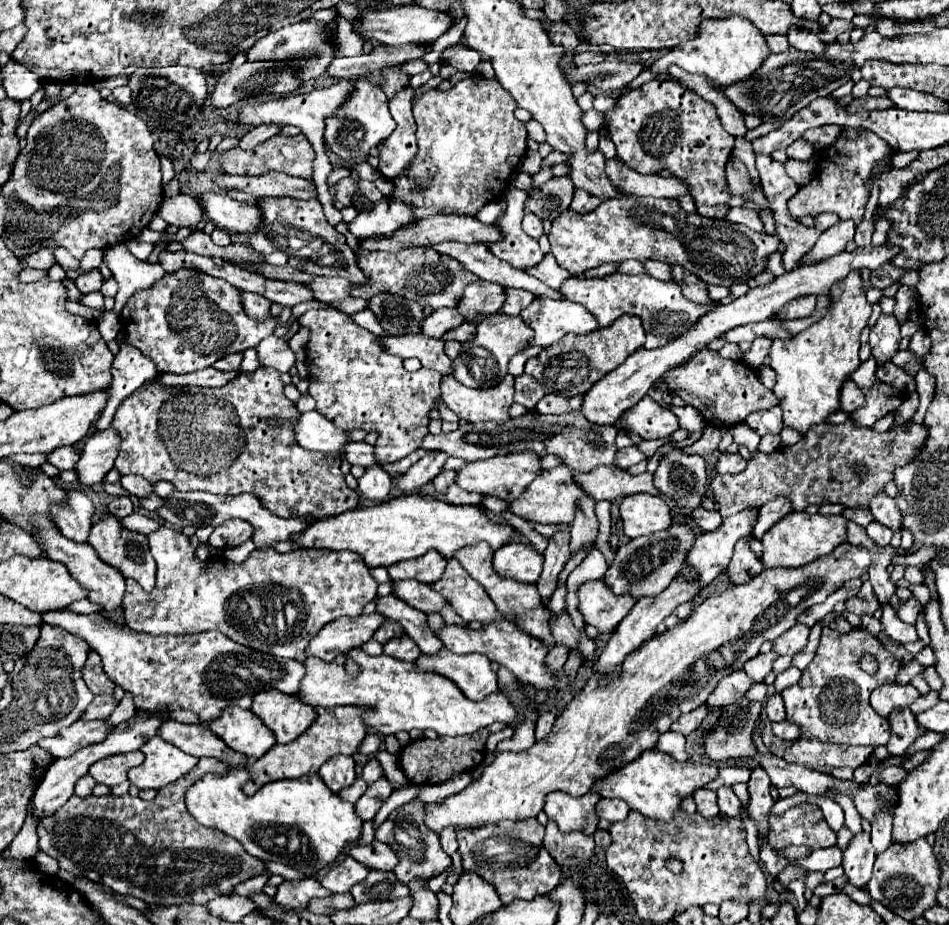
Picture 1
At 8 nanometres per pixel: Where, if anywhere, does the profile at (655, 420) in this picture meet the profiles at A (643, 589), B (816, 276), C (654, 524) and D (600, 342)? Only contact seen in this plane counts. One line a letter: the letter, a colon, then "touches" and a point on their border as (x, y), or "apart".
A: apart
B: touches (630, 408)
C: apart
D: apart

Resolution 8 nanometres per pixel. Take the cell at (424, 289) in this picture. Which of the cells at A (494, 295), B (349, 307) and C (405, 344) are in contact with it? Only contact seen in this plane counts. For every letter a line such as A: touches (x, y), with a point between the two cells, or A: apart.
A: touches (463, 290)
B: touches (359, 297)
C: apart

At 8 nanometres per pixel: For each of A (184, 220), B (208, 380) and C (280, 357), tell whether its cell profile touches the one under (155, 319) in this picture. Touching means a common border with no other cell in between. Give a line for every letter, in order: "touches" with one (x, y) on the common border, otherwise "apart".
A: apart
B: touches (187, 372)
C: touches (262, 339)

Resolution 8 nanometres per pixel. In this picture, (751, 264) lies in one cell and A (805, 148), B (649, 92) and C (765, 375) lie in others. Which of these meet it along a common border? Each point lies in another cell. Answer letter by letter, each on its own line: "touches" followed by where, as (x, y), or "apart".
A: apart
B: touches (709, 217)
C: apart

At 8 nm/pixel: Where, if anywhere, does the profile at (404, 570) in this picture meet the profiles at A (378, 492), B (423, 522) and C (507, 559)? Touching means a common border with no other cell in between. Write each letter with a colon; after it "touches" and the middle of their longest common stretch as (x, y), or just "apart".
A: apart
B: touches (420, 556)
C: apart

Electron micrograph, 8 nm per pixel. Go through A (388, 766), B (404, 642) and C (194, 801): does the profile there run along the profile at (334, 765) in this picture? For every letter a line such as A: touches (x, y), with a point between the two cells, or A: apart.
A: apart
B: apart
C: touches (326, 784)

